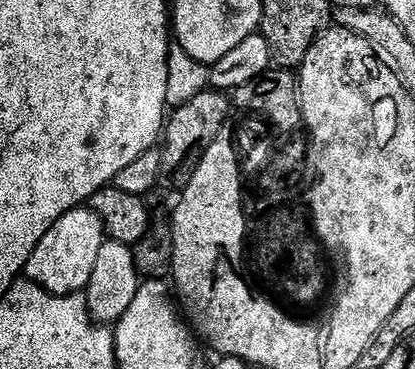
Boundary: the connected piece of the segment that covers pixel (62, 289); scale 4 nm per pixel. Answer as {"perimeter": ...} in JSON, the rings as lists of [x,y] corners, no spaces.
{"perimeter":[[[83,205],[64,213],[48,233],[36,245],[30,262],[26,264],[25,274],[33,282],[42,284],[51,295],[76,295],[85,292],[90,284],[92,269],[96,265],[96,256],[108,242],[106,226],[89,206]]]}

